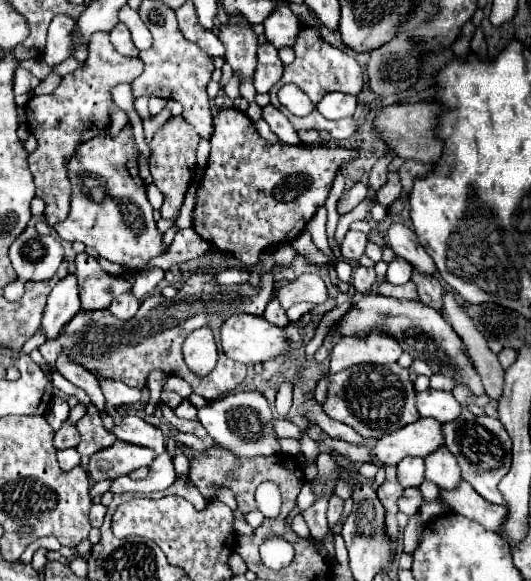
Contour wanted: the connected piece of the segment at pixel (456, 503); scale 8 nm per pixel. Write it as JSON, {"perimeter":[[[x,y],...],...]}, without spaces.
{"perimeter":[[[462,481],[462,485],[458,485],[458,489],[450,491],[450,493],[440,491],[440,497],[456,513],[480,523],[486,531],[494,531],[494,533],[504,531],[504,523],[506,523],[506,515],[508,515],[506,507],[484,501],[482,497],[478,497],[478,493],[474,493],[470,483]]]}

